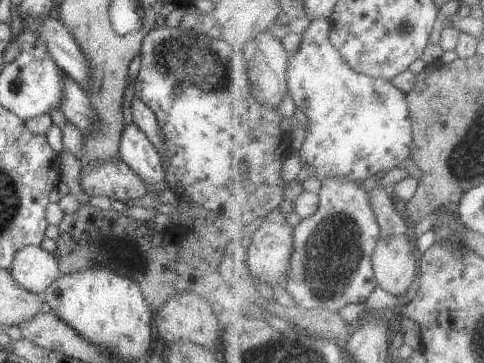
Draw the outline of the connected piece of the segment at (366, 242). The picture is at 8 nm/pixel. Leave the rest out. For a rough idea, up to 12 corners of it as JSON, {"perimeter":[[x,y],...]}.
{"perimeter":[[325,179],[296,226],[287,290],[336,312],[380,285],[360,182]]}

